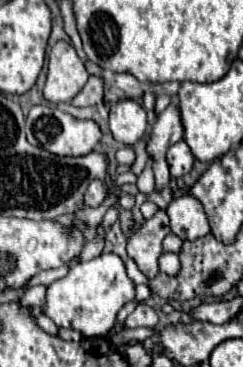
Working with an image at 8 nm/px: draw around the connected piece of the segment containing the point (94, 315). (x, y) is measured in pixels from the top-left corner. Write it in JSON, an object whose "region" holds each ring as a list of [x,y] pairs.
{"region":[[[100,254],[72,266],[64,278],[48,286],[44,314],[60,328],[72,328],[74,320],[74,330],[82,332],[86,338],[96,338],[108,334],[118,310],[130,300],[134,300],[134,282],[128,278],[122,258],[116,254]]]}

